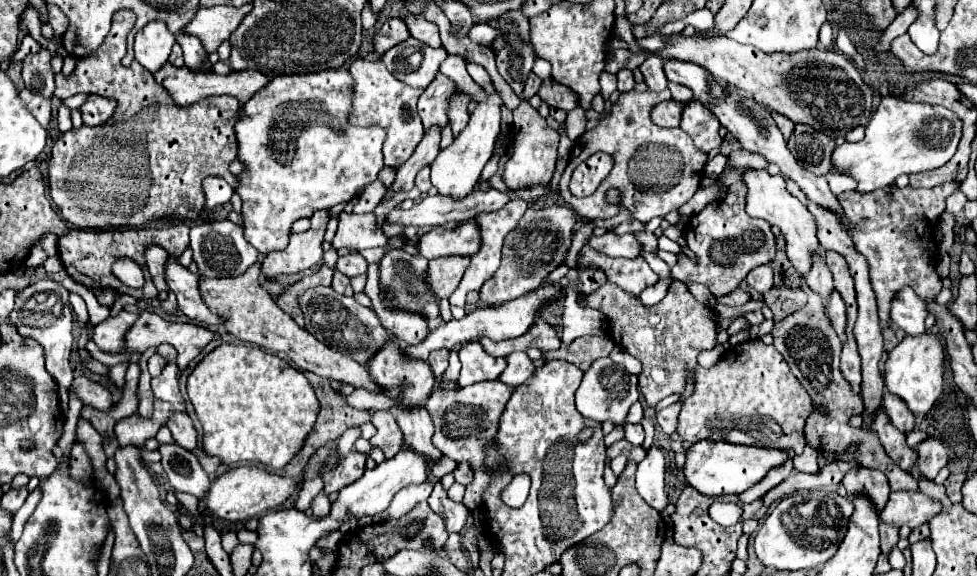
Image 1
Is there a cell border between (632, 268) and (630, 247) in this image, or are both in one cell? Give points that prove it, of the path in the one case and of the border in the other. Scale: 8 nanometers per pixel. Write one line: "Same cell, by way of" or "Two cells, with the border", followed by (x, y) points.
Two cells, with the border (588, 245), (593, 247), (593, 249), (596, 249), (597, 251), (601, 251), (601, 253), (604, 253), (609, 257), (636, 259), (637, 257), (641, 256)

